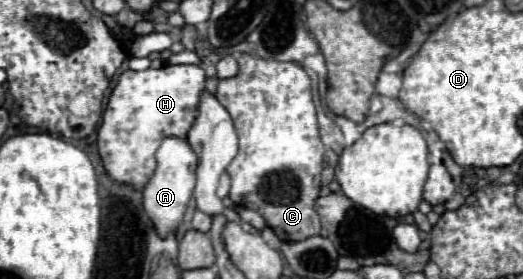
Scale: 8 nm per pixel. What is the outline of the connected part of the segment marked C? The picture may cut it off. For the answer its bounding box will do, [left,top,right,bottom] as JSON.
[217,54,325,242]

